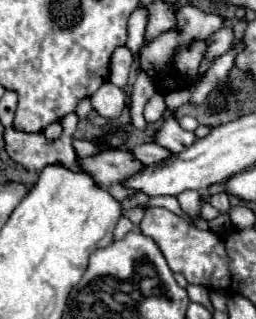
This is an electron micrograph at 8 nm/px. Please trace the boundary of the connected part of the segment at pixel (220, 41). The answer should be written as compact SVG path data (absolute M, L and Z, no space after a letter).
M224 26L209 36L207 40L209 40L209 46L199 67L199 75L201 78L212 66L213 62L230 49L234 40L233 28L231 26Z

